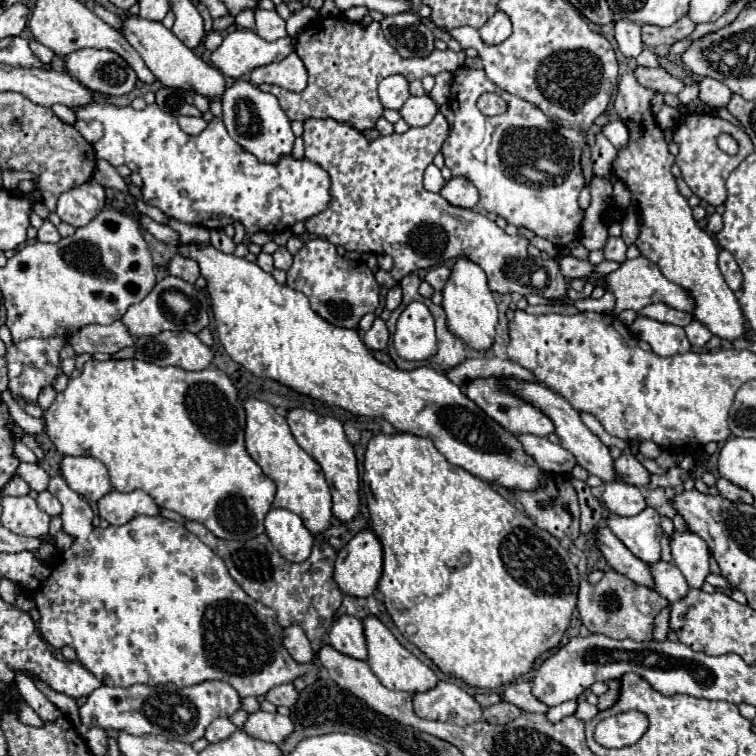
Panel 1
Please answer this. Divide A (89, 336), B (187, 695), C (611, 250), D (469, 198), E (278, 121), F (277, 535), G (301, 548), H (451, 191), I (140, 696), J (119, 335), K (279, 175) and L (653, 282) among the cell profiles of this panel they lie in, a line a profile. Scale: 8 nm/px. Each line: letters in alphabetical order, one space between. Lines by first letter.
A J
B I
C
D H
E
F G
K
L

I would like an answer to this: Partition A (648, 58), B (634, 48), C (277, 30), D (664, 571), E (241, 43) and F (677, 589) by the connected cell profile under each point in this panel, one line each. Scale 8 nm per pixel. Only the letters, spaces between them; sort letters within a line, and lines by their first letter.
A
B
C
D F
E

